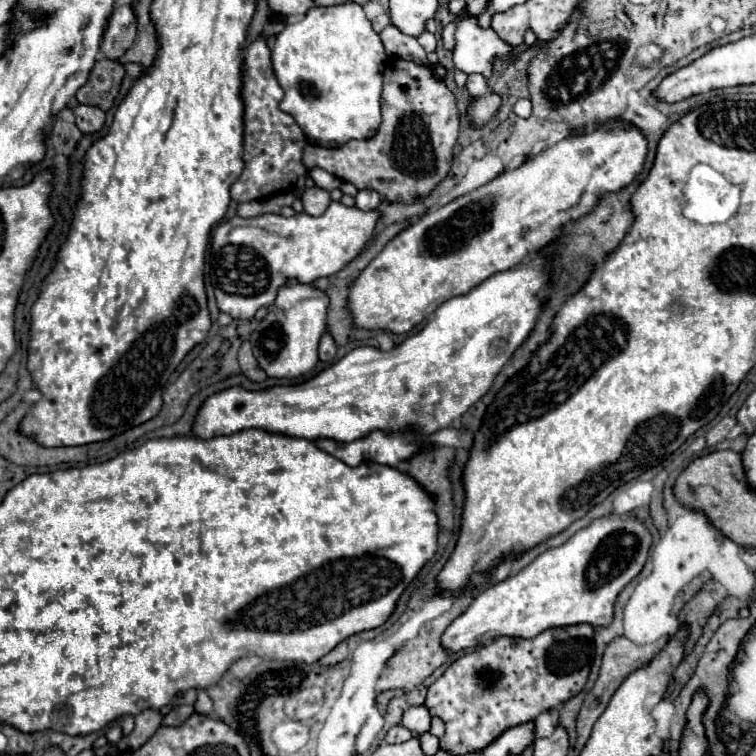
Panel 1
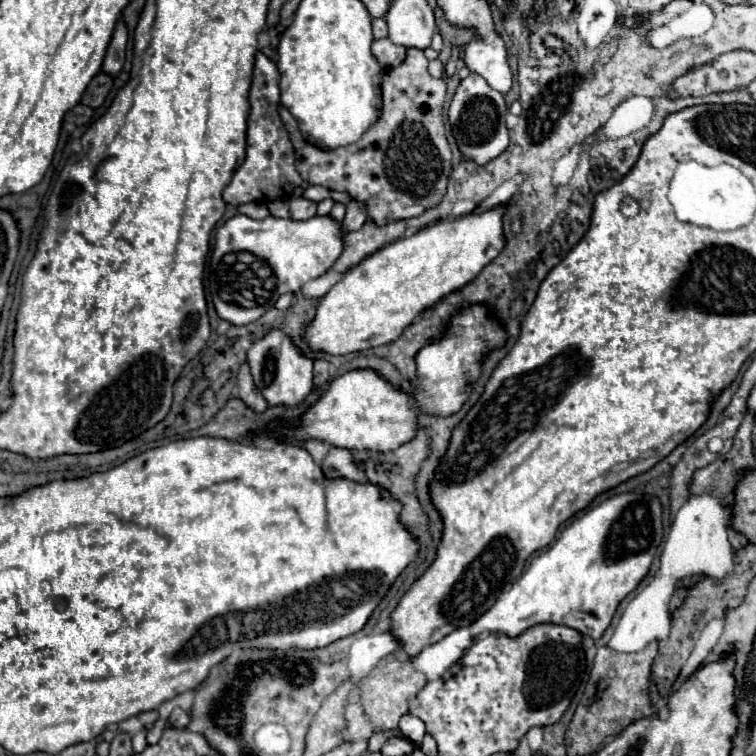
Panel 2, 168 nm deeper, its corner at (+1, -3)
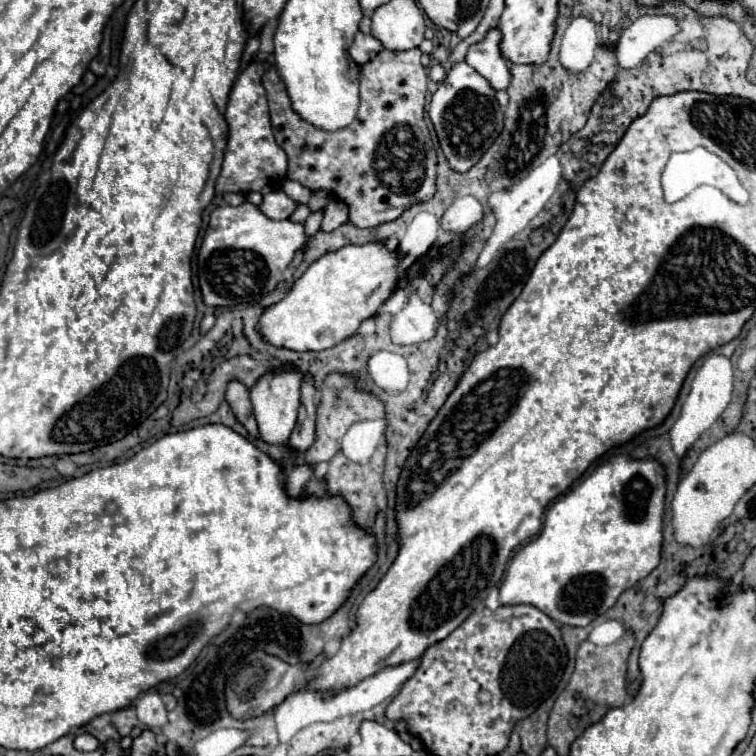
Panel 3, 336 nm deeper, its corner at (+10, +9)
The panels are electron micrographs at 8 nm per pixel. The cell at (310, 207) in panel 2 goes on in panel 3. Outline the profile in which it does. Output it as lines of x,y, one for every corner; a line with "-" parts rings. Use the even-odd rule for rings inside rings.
273,190
263,196
263,202
259,208
273,220
285,220
295,212
297,202
291,200
283,190

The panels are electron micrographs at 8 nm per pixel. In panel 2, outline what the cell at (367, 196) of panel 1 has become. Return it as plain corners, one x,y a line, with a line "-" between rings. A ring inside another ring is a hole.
352,200
352,202
346,204
346,216
344,216
344,220
342,220
342,232
344,232
344,234
346,234
346,232
354,232
354,230
362,228
362,224
364,224
366,220
368,220
368,216
366,216
364,204

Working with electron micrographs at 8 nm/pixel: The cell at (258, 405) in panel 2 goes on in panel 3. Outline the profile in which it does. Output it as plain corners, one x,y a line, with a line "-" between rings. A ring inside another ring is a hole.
231,380
227,384
227,402
233,408
237,420
247,428
247,432
251,436
259,436
257,420
255,420
255,414
253,414
251,398
249,398
249,388
239,380

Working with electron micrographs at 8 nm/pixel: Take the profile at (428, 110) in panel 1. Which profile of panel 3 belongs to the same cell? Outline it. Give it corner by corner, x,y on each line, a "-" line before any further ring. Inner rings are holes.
419,48
401,52
381,50
373,60
361,66
361,108
357,112
357,120
337,132
317,130
311,124
305,124
291,110
291,100
275,68
269,68
269,72
265,72
263,88
269,100
275,140
289,158
287,178
297,180
311,190
325,188
345,200
349,204
349,222
357,224
357,228
373,228
377,224
391,222
399,218
401,212
409,206
433,198
437,180
437,152
433,148
431,134
423,118
427,96
427,70
421,64

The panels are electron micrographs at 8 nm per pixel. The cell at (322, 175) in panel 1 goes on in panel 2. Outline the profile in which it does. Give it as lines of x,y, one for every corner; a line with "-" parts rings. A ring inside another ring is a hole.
308,186
306,190
304,190
304,194
302,194
306,200
312,200
312,202
320,202
320,200
324,200
324,198
328,198
330,196
330,190
328,188
324,188
324,186

